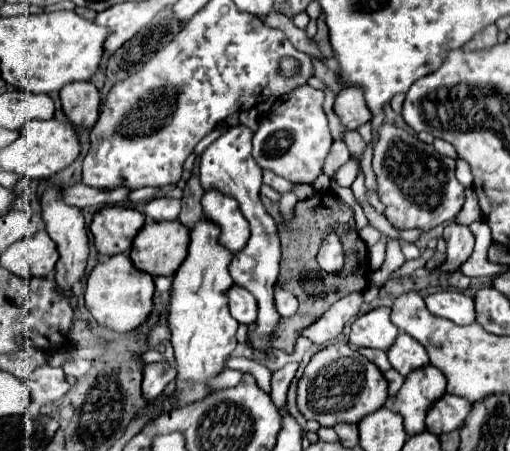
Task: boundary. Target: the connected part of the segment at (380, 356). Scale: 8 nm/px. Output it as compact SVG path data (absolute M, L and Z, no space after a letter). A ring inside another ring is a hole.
M360 348L358 350L362 356L366 356L370 362L374 362L378 368L380 368L380 372L386 372L386 370L390 370L392 366L390 366L390 362L388 362L388 358L386 358L386 352L384 350L372 350L372 348Z

